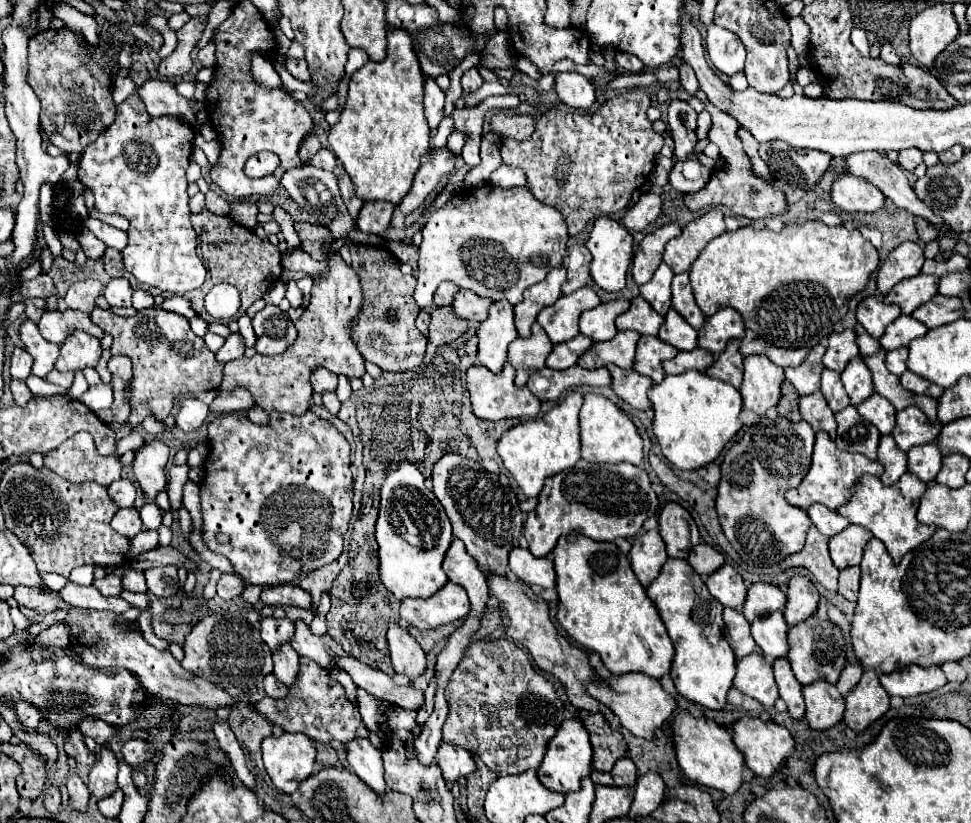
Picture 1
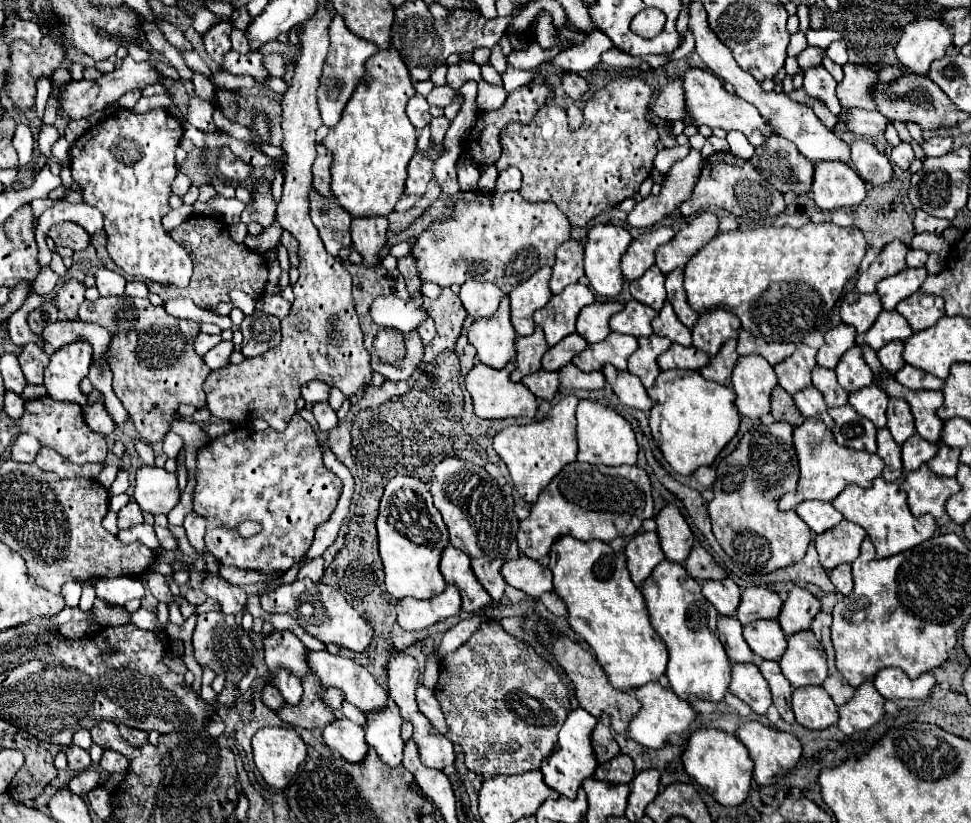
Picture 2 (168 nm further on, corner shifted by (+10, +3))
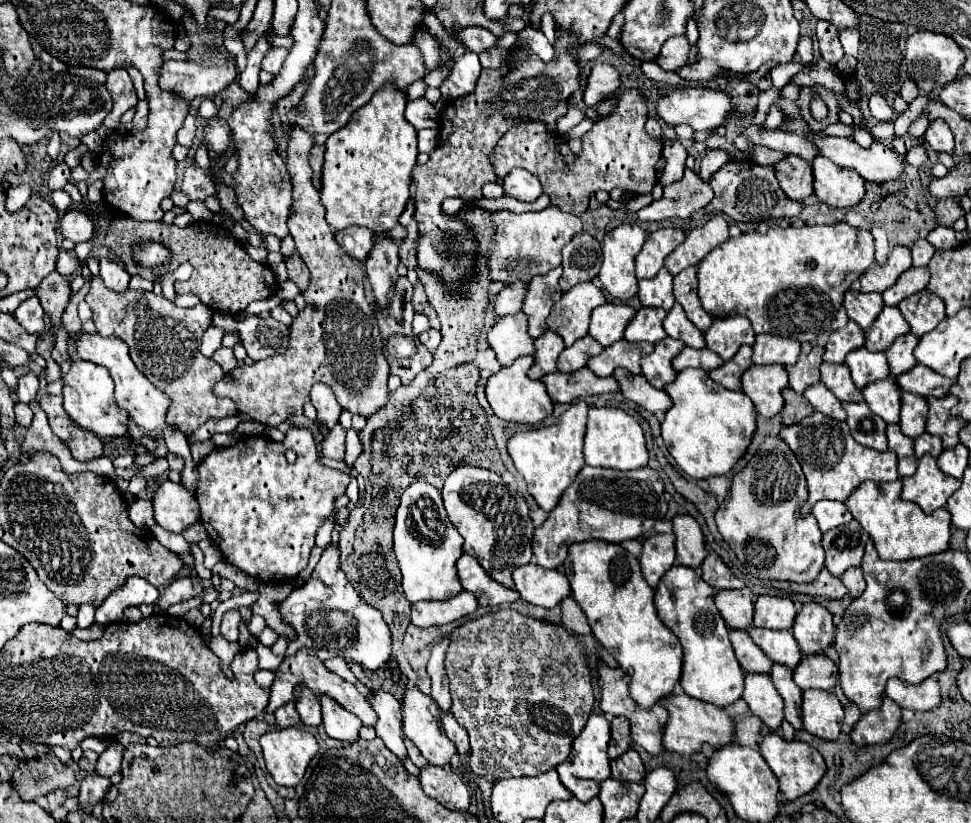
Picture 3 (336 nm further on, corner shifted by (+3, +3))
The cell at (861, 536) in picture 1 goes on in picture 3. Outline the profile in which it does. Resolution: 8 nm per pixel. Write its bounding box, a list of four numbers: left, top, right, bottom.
[823,521,869,577]

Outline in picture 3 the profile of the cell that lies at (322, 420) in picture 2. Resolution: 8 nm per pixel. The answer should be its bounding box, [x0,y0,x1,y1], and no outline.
[323,423,345,461]

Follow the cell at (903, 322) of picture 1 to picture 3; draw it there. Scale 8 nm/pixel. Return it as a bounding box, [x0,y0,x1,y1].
[871,307,909,351]

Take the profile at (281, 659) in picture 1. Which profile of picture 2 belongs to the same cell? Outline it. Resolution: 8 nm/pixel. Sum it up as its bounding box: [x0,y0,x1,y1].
[274,671,302,705]

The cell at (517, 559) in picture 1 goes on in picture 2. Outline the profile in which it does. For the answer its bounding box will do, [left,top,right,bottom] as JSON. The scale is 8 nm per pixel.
[502,555,552,599]

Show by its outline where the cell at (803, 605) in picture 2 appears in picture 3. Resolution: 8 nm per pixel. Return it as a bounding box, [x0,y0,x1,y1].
[791,601,835,655]

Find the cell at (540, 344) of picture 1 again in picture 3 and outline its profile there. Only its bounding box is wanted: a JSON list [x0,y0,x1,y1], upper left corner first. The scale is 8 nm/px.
[529,331,565,379]

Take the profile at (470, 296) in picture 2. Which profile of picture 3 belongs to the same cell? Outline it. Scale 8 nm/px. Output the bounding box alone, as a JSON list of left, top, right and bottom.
[491,281,527,317]

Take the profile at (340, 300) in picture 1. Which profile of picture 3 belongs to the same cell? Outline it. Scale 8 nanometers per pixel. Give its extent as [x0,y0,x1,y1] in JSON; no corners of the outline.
[213,127,389,427]

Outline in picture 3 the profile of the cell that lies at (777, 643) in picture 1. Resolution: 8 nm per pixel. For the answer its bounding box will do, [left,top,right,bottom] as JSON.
[747,627,803,669]

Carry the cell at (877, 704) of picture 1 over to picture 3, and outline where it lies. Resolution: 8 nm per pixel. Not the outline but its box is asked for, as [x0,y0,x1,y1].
[851,697,901,745]

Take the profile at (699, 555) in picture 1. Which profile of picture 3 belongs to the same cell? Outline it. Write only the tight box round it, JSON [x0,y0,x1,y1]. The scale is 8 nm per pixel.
[701,553,743,589]

